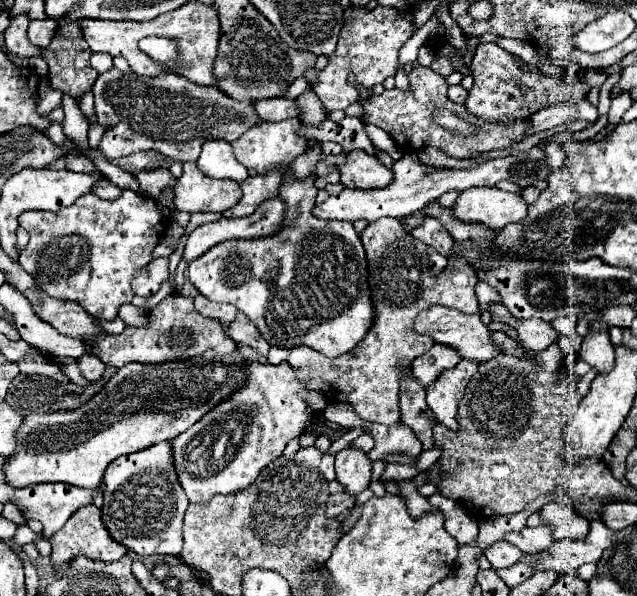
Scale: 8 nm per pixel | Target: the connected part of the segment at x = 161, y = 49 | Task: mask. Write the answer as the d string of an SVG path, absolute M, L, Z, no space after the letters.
M143 38L139 42L139 48L159 64L171 64L177 58L175 42L167 38Z

